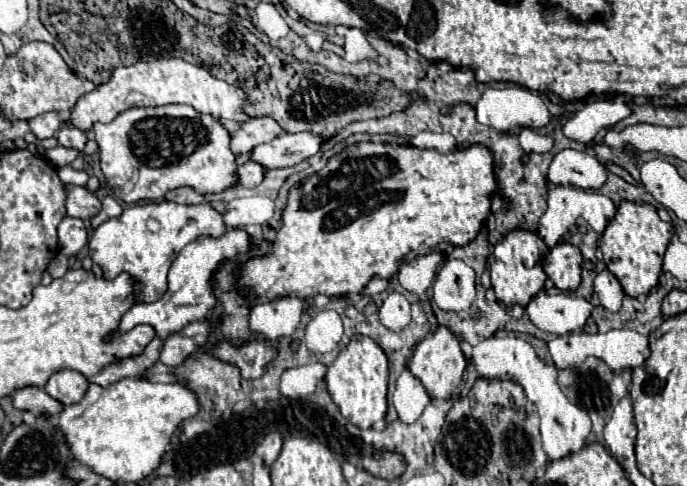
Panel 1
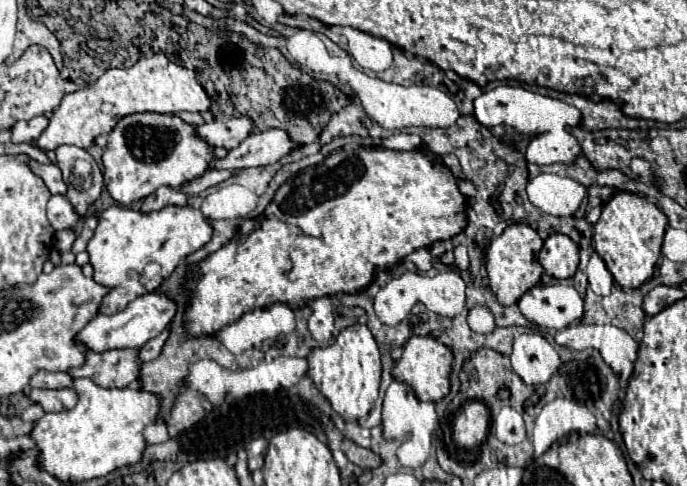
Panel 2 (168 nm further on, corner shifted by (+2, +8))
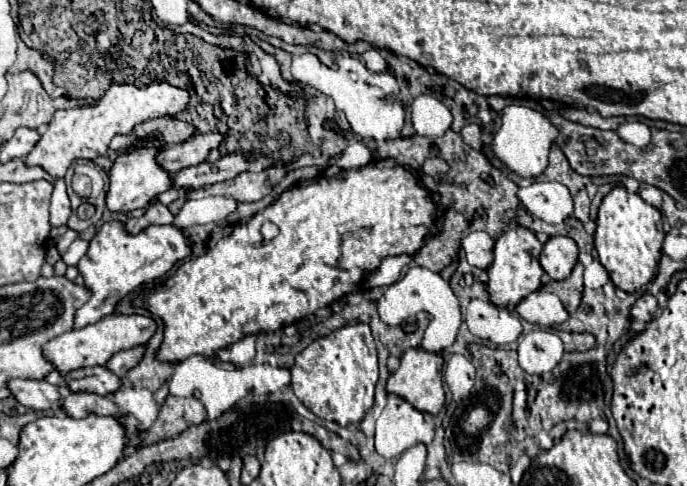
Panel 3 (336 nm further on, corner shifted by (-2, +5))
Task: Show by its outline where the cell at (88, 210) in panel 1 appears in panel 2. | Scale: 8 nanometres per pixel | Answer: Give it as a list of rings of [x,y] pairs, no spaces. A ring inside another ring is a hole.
[[[29,161],[29,167],[31,171],[41,177],[45,181],[45,185],[49,187],[51,193],[59,193],[59,195],[65,195],[67,187],[63,185],[63,179],[61,179],[61,169],[53,163],[49,165],[43,165],[43,163],[37,163],[37,161]]]

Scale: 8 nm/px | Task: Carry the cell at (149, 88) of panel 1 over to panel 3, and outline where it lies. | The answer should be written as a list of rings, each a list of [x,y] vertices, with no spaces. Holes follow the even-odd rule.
[[[151,80],[147,86],[137,88],[135,84],[111,84],[103,98],[87,106],[57,110],[49,122],[47,132],[25,158],[31,166],[43,166],[53,178],[63,178],[71,160],[87,158],[95,160],[103,156],[109,148],[109,142],[117,134],[131,134],[133,126],[143,124],[145,120],[175,116],[189,108],[189,92],[177,86],[171,86],[167,80]]]

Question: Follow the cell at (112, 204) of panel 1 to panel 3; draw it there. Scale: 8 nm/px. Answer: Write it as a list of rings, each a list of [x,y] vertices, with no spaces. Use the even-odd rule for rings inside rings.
[[[77,238],[71,246],[69,246],[69,250],[63,254],[63,260],[65,260],[65,264],[67,266],[73,266],[73,264],[77,264],[85,254],[87,254],[87,248],[89,248],[89,242],[85,242],[85,240],[81,240],[81,238]]]

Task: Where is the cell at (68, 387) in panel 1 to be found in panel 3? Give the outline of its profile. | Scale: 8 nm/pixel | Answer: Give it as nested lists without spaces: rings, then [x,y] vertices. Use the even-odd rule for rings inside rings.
[[[17,378],[17,380],[9,380],[9,388],[13,398],[17,398],[23,406],[31,410],[49,410],[61,398],[59,386],[49,384],[47,380]]]

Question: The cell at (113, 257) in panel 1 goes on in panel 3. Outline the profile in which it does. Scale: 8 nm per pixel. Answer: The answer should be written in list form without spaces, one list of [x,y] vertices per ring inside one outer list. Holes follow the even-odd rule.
[[[119,220],[105,222],[91,240],[87,254],[77,264],[81,276],[85,278],[85,286],[93,292],[93,296],[77,310],[75,328],[85,328],[87,324],[99,322],[103,316],[113,314],[117,304],[127,294],[131,294],[141,284],[165,276],[175,266],[175,262],[187,258],[191,254],[191,246],[193,246],[191,238],[187,238],[183,230],[175,228],[173,224],[167,226],[153,224],[133,236],[123,228],[123,222]]]

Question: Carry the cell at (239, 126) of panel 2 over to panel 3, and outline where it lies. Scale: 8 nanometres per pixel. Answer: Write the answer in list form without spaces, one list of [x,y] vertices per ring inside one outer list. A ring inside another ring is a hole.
[[[209,132],[209,134],[193,134],[185,142],[171,144],[167,150],[163,150],[157,156],[157,162],[169,170],[169,172],[179,172],[181,168],[187,166],[197,166],[207,160],[209,150],[223,146],[227,140],[225,134],[221,132]]]

